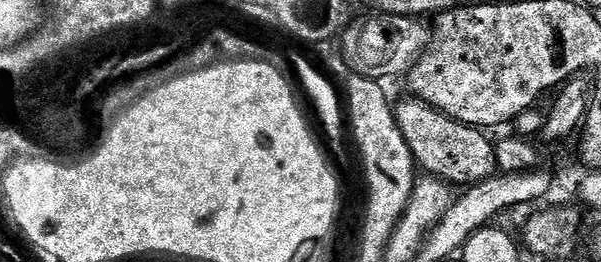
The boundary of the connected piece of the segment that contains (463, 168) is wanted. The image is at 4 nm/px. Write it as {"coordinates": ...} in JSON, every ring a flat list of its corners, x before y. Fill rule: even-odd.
{"coordinates":[[406,98,394,104,396,123,416,164,422,170,424,167,428,176,442,179,448,185,474,185,496,174,495,143,487,140,480,128,457,121,425,101]]}

